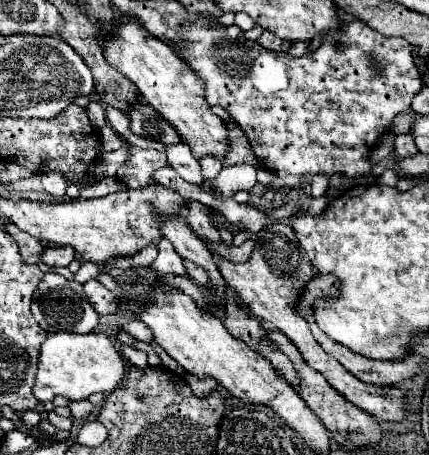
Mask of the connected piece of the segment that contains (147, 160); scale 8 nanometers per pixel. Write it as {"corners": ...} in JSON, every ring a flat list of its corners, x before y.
{"corners":[[131,147,131,157,127,163,123,163,117,171,117,177,127,185,129,189,143,189,147,185,153,185,153,171,167,165,167,159,155,151,155,149,137,149]]}

